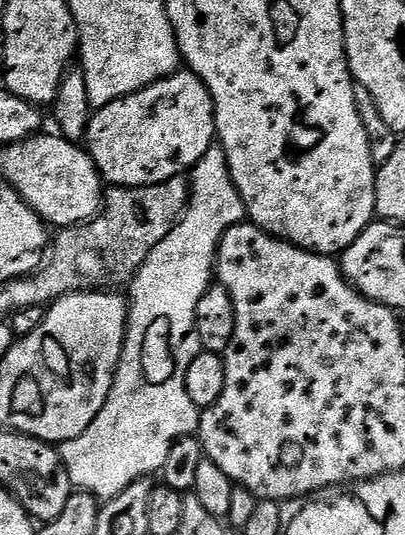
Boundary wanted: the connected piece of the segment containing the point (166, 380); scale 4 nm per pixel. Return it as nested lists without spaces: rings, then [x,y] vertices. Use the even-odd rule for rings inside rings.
[[[220,148],[208,150],[203,156],[203,160],[199,160],[199,164],[193,167],[191,171],[190,197],[187,211],[182,215],[182,219],[177,223],[177,227],[148,254],[148,258],[143,265],[141,265],[140,271],[130,282],[129,326],[125,329],[125,347],[123,348],[121,359],[117,365],[117,374],[113,378],[113,388],[108,394],[104,408],[99,412],[99,416],[95,416],[95,420],[78,438],[72,438],[71,440],[60,443],[61,459],[67,468],[69,479],[72,480],[72,484],[76,489],[95,495],[100,501],[109,501],[123,489],[129,487],[131,483],[137,482],[141,478],[160,473],[163,460],[167,460],[167,452],[171,452],[174,444],[176,444],[180,438],[188,438],[198,433],[201,425],[201,410],[200,407],[195,405],[194,401],[191,400],[191,396],[188,395],[187,384],[185,383],[187,380],[187,368],[191,368],[191,360],[195,360],[195,356],[202,353],[199,332],[197,331],[198,304],[212,283],[215,274],[217,250],[221,244],[222,236],[224,236],[231,227],[240,225],[246,219],[246,216],[245,205],[239,196],[239,192],[235,188],[233,177],[229,175],[229,161],[225,159],[224,150]]]

